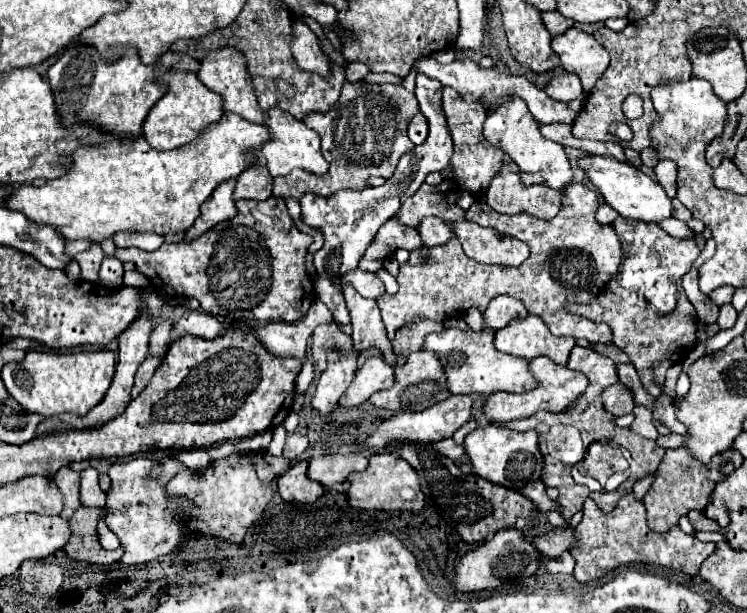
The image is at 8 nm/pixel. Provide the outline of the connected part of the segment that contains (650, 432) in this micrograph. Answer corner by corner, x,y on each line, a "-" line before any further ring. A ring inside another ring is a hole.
636,406
634,408
634,422
632,422
632,430
644,438
650,438
650,440
656,440
658,438
658,432
656,432
656,426
654,426
654,420
652,420
652,412
648,408
642,408
642,406

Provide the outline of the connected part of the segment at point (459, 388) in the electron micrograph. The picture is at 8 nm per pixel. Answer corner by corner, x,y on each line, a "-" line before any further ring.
444,328
438,334
428,334
422,348
436,350
444,364
448,376
448,390
452,394
492,394
502,388
512,388
510,392
528,392
538,386
536,378
532,378
528,370
526,358
516,358
512,354
498,352
494,346
494,330
480,330
474,332
472,328

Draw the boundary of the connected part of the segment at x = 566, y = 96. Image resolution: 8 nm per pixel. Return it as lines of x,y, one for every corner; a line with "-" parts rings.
562,72
562,74
554,76
544,86
544,92
550,98
562,102
570,102
574,98
578,98
580,94
584,94
584,90
580,86
580,78
576,78
576,74
570,74
570,72

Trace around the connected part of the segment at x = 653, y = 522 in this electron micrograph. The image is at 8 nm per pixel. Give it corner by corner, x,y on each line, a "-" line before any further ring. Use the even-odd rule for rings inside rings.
684,448
666,450
666,454
660,462
656,480
652,482
652,486
644,494
644,506
646,506
646,512
648,512
646,516
648,516
650,528
658,534
666,534
690,510
700,510
702,512
708,506
708,498
714,490
714,484
724,478
724,474
720,472
722,464
724,464
724,460
722,460
720,454
714,456
712,462
706,466
696,462
689,450
684,450

